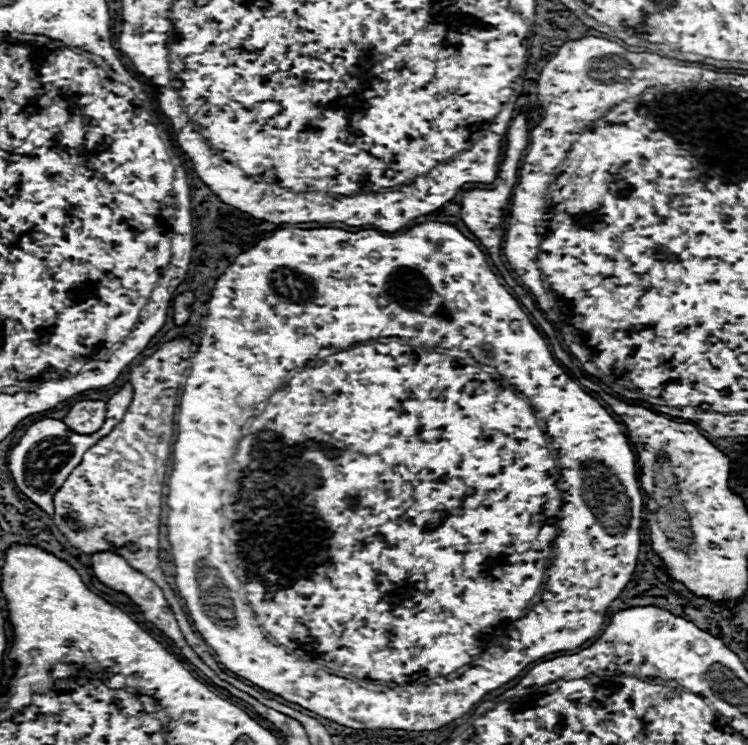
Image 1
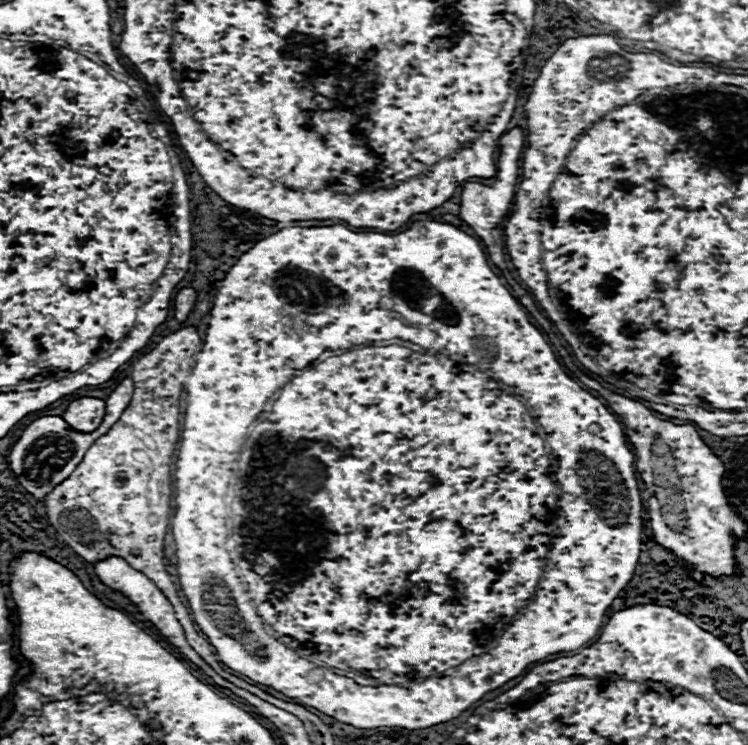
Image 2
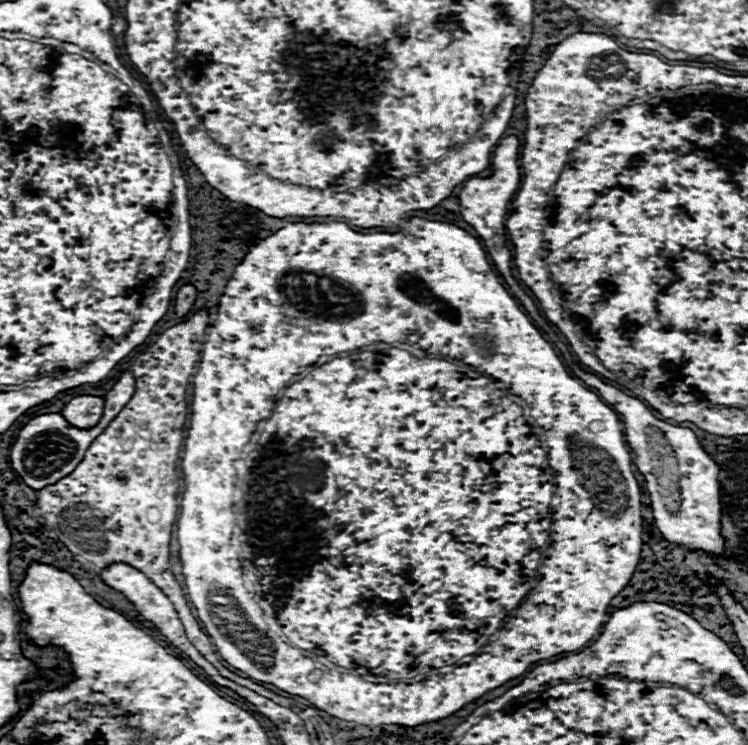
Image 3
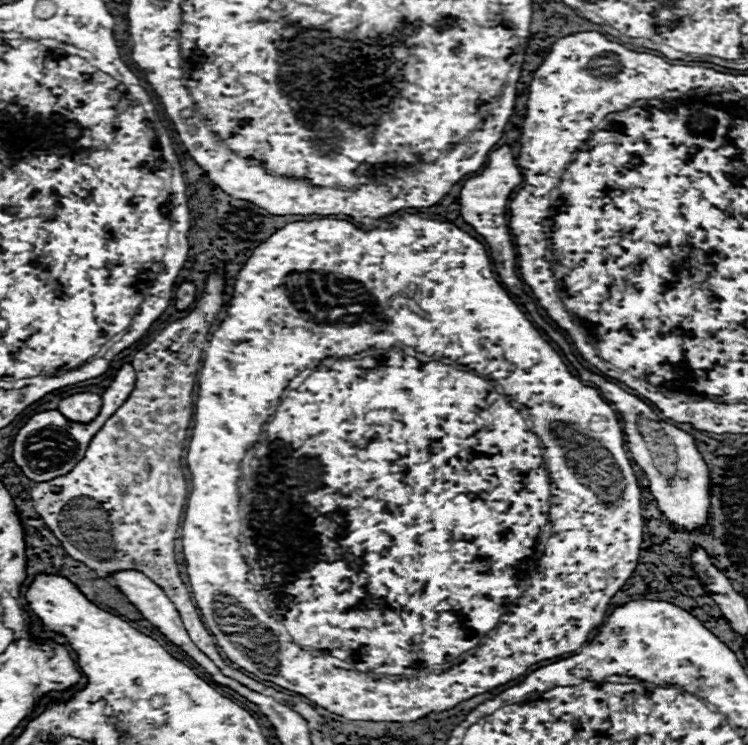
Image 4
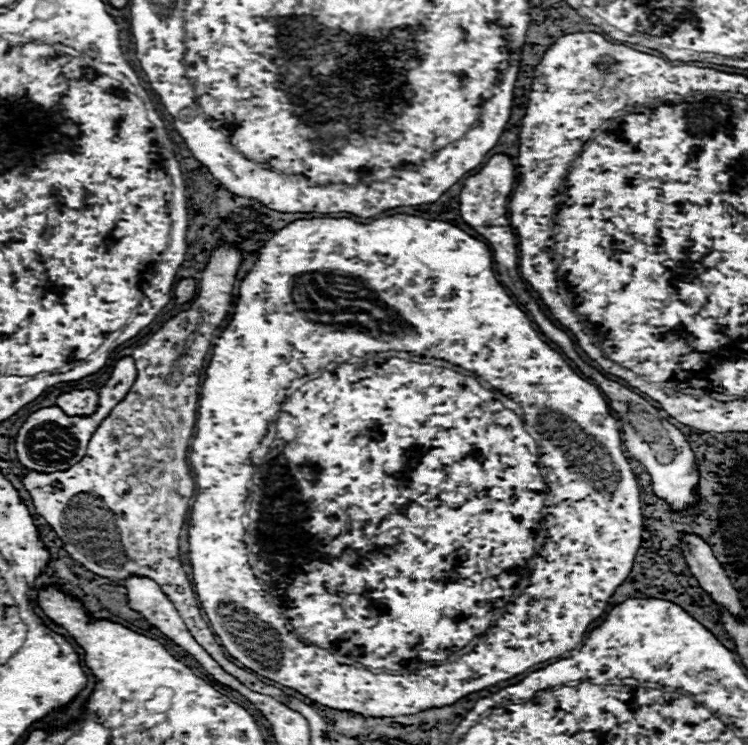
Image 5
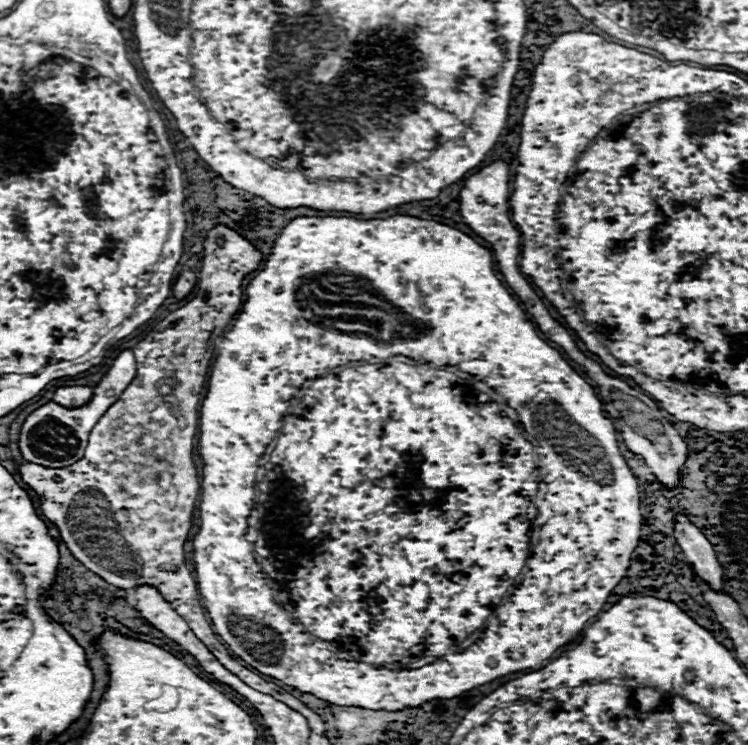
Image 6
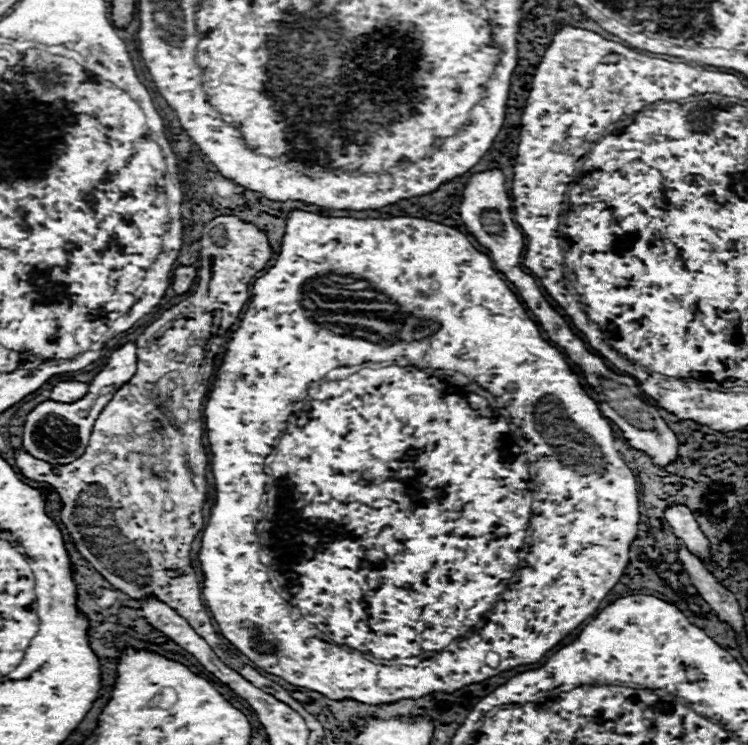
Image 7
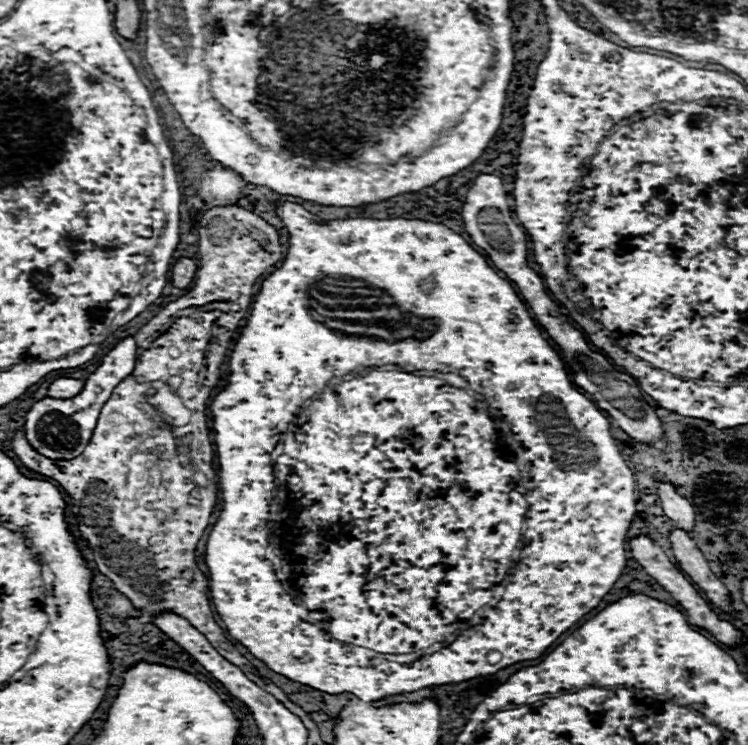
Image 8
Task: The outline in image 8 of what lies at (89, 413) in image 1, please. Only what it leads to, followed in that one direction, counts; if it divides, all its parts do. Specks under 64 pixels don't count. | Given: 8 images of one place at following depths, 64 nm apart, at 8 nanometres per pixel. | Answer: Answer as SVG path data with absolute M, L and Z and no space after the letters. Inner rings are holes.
M58 378L50 384L48 388L48 396L54 398L74 398L80 390L82 390L84 382L76 380L76 378Z

